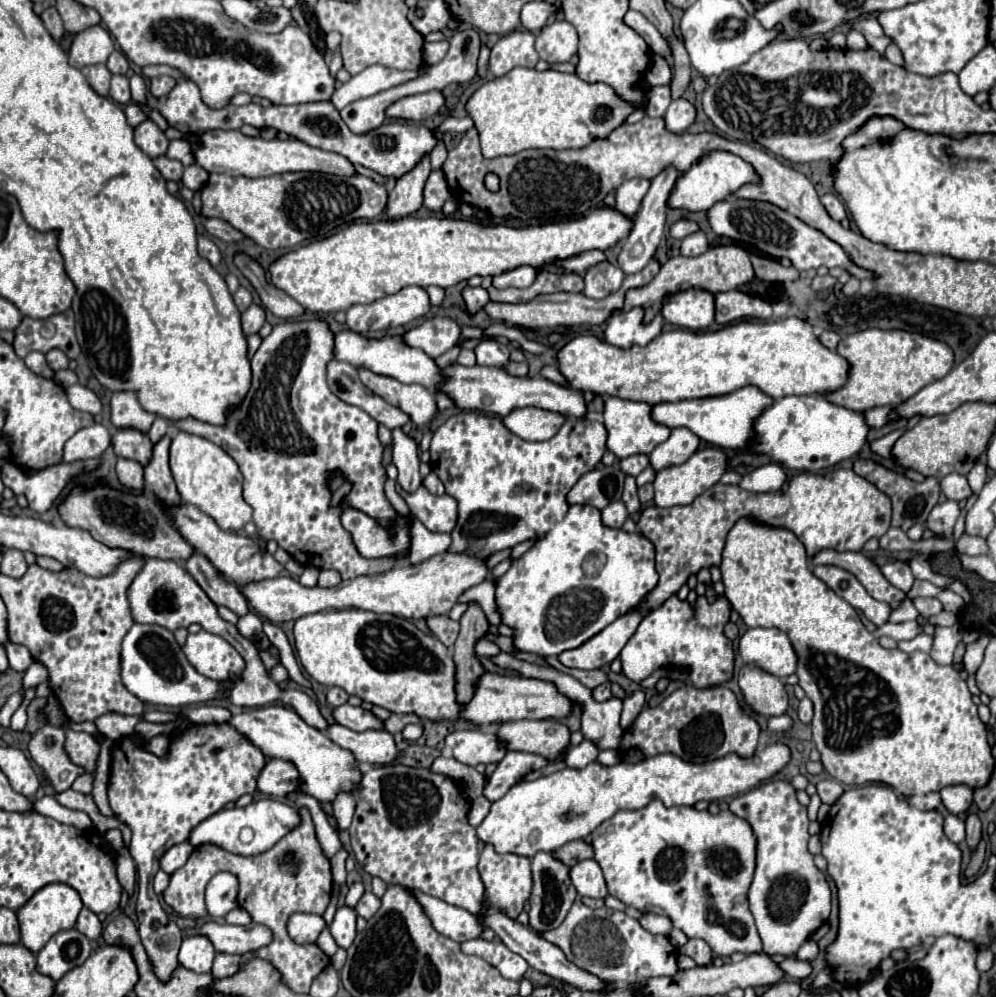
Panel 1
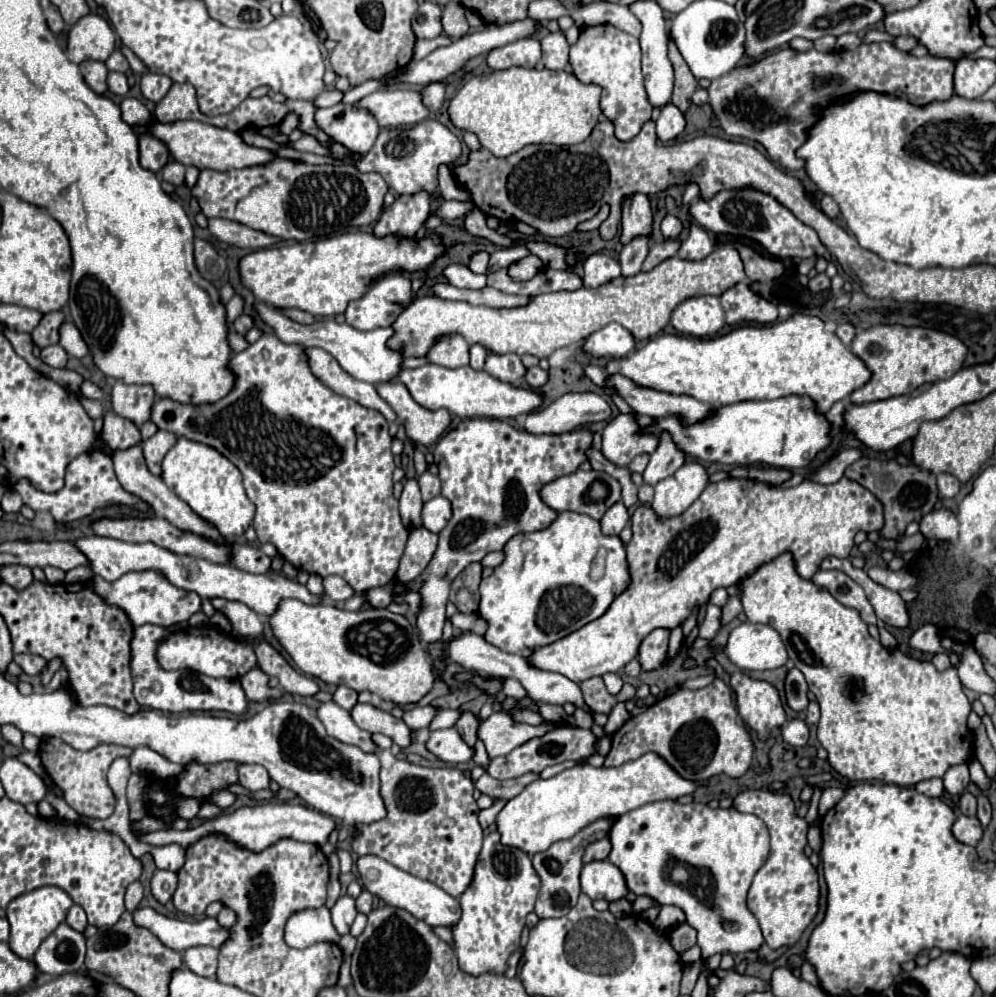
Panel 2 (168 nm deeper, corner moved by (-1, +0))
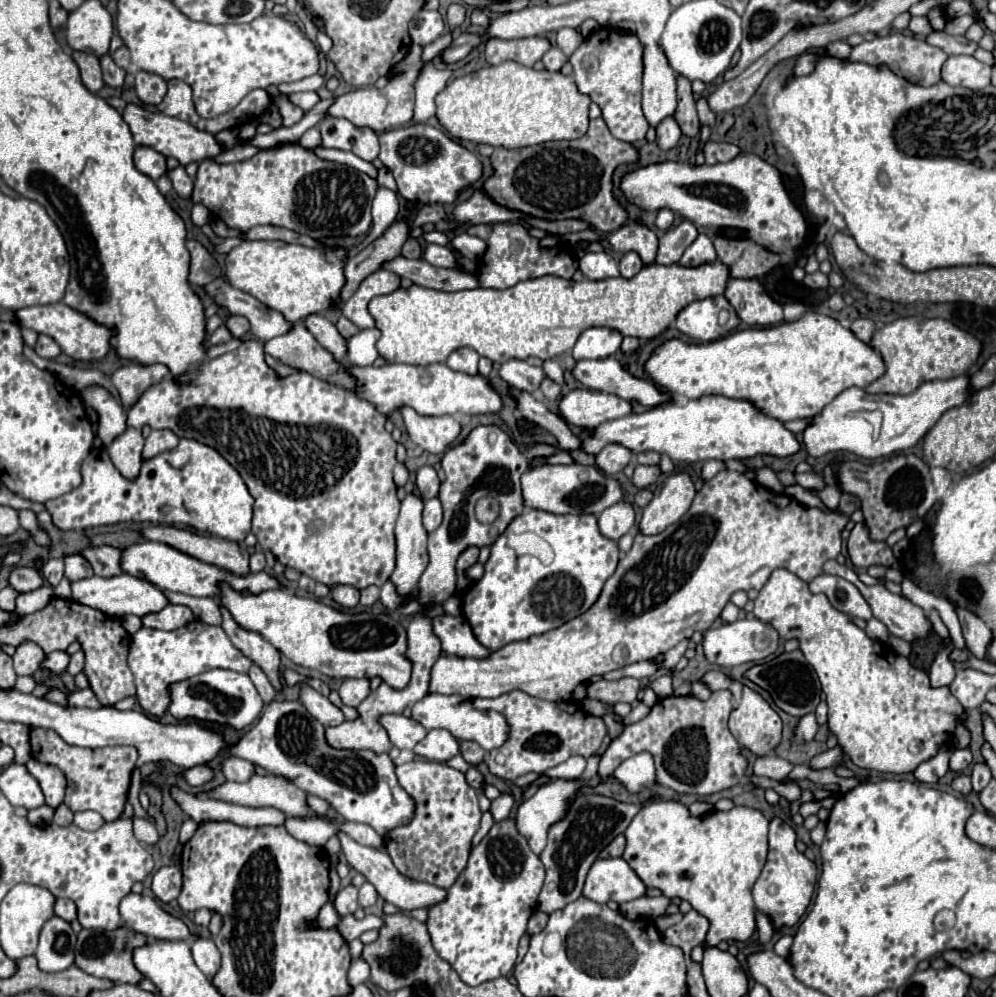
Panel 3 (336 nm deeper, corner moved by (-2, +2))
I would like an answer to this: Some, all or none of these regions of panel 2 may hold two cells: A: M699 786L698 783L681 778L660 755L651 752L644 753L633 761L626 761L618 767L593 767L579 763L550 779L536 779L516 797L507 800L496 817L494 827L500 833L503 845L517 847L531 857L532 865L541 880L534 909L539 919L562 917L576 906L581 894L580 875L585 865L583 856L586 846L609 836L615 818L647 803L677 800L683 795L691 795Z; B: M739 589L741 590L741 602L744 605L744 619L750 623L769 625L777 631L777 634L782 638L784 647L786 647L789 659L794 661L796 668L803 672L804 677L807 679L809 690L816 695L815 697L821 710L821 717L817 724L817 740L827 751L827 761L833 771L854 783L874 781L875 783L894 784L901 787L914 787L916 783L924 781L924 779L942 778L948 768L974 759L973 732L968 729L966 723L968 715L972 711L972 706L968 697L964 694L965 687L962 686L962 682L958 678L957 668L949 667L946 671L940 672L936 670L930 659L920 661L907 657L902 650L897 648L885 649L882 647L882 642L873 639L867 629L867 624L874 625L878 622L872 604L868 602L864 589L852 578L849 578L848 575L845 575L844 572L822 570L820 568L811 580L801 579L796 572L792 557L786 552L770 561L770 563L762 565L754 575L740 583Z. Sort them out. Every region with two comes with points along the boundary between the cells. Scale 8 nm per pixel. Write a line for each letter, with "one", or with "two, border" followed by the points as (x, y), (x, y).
A: two, border (614, 818), (608, 815), (596, 818), (569, 838), (556, 840), (531, 858)
B: two, border (810, 580), (821, 586), (846, 606), (854, 609), (867, 623)

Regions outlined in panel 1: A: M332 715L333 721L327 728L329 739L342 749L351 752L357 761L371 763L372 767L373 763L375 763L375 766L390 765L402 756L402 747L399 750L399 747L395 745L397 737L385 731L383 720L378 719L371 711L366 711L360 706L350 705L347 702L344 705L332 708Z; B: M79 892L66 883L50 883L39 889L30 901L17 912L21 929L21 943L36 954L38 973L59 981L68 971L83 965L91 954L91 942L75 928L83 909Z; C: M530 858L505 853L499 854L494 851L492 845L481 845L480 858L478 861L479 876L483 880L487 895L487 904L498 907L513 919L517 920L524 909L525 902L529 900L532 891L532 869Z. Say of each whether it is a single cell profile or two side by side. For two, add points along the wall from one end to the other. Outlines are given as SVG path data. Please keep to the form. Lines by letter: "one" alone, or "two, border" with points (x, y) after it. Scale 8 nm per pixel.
A: two, border (332, 722), (342, 724), (357, 731), (368, 728), (383, 729)
B: two, border (74, 928), (59, 930), (35, 953)
C: one

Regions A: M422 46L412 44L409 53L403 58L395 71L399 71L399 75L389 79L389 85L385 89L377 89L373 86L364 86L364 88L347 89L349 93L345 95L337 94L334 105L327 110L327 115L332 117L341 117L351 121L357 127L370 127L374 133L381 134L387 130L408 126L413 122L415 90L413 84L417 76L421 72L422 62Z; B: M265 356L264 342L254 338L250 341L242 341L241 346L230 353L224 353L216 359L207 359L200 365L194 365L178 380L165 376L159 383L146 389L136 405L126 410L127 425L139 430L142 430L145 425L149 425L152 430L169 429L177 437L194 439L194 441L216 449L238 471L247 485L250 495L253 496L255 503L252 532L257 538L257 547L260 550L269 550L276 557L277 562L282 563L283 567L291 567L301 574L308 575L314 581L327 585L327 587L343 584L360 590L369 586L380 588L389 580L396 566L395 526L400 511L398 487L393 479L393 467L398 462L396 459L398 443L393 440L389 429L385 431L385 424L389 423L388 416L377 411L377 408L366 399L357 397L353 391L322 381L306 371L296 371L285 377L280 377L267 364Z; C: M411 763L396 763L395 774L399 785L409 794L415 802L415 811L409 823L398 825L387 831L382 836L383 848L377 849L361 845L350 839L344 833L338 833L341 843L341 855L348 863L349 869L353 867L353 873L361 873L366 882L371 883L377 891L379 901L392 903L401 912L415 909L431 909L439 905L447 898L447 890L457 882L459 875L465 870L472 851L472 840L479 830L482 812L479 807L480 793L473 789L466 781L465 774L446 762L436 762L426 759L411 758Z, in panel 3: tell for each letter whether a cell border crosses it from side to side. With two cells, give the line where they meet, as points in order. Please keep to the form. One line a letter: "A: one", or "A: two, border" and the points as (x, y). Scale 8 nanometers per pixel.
A: one
B: one
C: two, border (383, 847), (390, 860), (406, 876), (436, 884), (446, 890)

